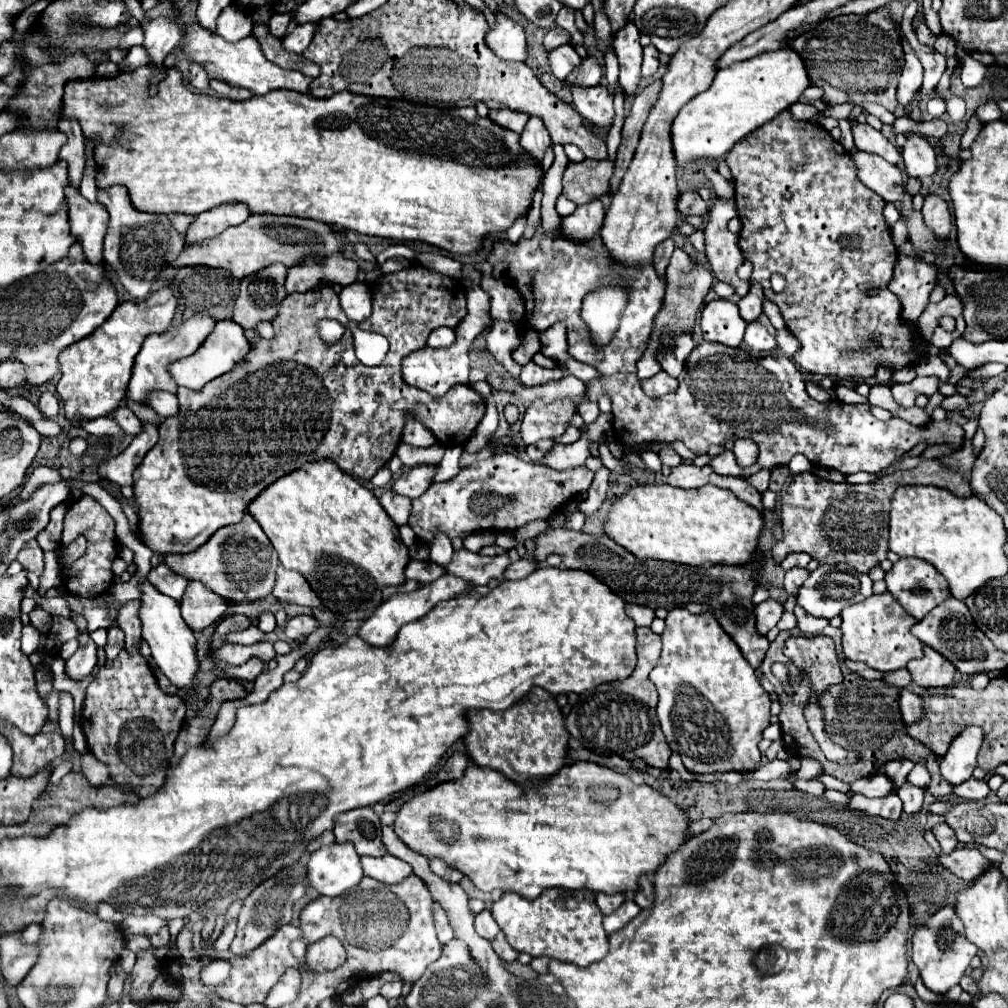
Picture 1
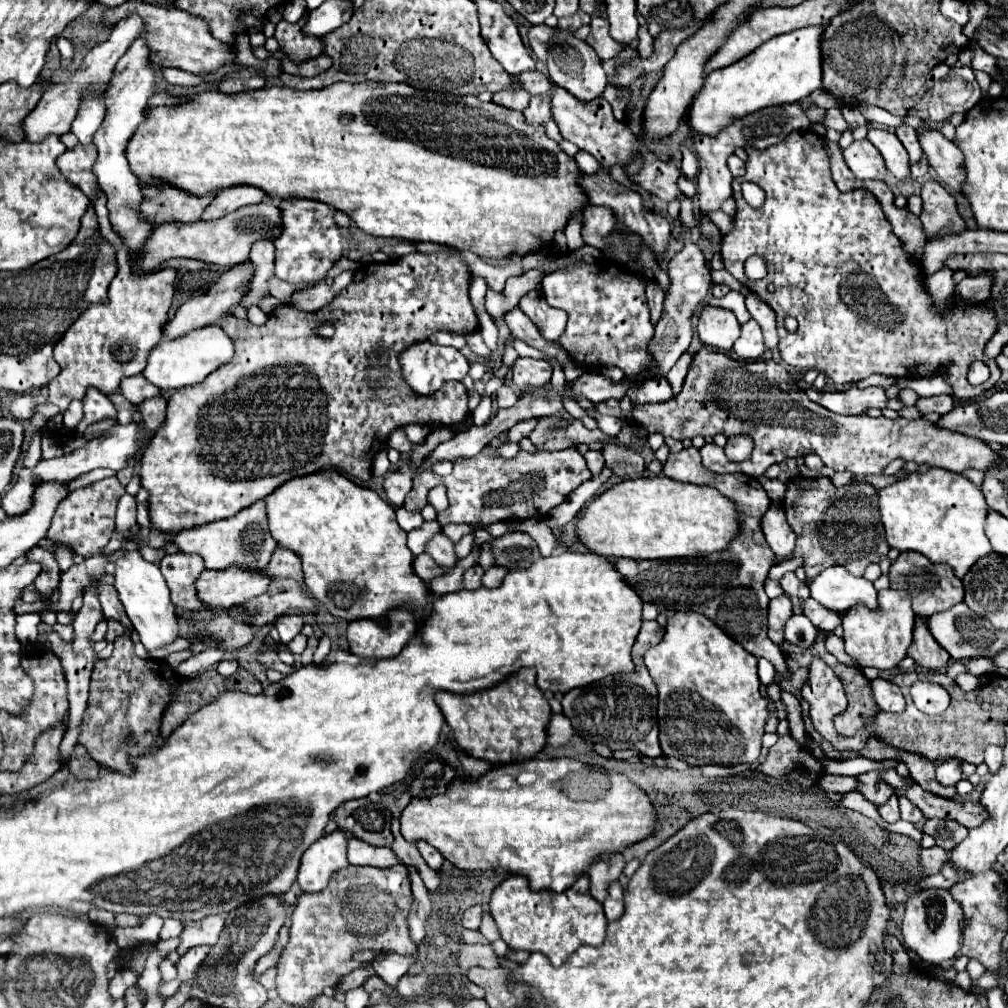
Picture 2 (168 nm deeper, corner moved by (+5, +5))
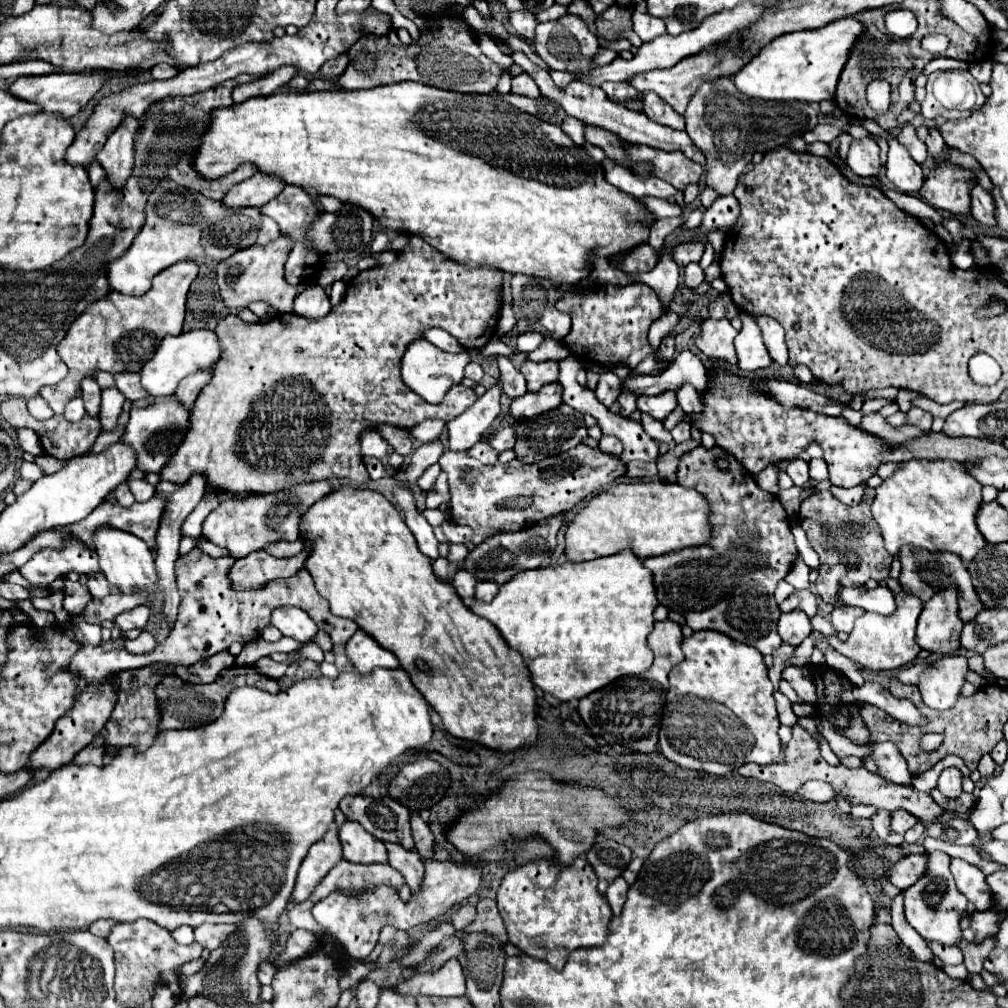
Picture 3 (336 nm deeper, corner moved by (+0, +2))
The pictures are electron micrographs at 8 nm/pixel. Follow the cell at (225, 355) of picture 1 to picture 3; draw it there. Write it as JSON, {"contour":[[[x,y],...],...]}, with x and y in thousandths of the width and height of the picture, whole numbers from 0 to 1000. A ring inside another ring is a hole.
{"contour":[[[189,326],[174,334],[164,334],[154,352],[140,366],[140,382],[148,392],[172,392],[178,378],[195,368],[209,366],[219,354],[217,336],[207,326]]]}

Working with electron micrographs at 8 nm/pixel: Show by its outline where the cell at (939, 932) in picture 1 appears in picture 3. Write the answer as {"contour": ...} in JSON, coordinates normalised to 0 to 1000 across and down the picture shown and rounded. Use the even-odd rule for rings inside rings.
{"contour":[[[926,844],[920,848],[922,848],[920,866],[914,870],[914,874],[898,882],[898,910],[900,910],[900,916],[916,932],[930,934],[939,939],[949,939],[955,932],[951,914],[953,914],[953,908],[959,904],[959,890],[955,890],[955,886],[951,886],[951,882],[947,880],[947,874],[941,864],[943,850],[936,844]]]}

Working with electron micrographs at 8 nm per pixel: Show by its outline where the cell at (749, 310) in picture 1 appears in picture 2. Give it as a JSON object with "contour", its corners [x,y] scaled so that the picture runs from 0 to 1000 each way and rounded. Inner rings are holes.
{"contour":[[[742,292],[740,294],[740,306],[742,306],[744,313],[754,321],[760,345],[768,347],[772,343],[770,312],[768,312],[768,308],[764,308],[764,304],[760,304],[760,300],[756,300],[750,292]]]}

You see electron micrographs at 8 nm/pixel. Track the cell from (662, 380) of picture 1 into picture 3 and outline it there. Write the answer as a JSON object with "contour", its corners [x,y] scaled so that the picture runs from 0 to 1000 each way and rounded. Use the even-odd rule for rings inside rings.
{"contour":[[[660,388],[654,392],[634,392],[632,394],[632,406],[636,410],[642,410],[654,418],[658,418],[668,406],[672,404],[670,398],[670,390],[668,388]]]}

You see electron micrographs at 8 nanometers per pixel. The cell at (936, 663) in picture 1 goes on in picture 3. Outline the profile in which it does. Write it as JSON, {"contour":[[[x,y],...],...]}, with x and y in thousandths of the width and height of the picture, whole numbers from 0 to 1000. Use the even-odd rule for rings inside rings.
{"contour":[[[941,580],[918,598],[910,618],[910,640],[928,650],[943,650],[951,644],[949,630],[955,616],[949,612],[949,584]]]}

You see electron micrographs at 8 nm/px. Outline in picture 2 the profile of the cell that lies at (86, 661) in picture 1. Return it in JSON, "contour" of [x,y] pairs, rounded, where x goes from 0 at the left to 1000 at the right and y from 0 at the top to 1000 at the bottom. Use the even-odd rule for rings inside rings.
{"contour":[[[87,581],[83,585],[83,601],[75,607],[75,613],[73,613],[73,643],[75,645],[83,645],[87,641],[91,641],[91,637],[87,635],[89,629],[93,627],[95,619],[103,615],[103,609],[101,609],[101,603],[99,603],[99,597],[95,593],[95,581]]]}

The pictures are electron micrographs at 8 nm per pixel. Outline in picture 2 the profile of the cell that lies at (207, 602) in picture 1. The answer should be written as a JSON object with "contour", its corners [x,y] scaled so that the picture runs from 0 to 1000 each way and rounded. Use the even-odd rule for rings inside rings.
{"contour":[[[226,562],[224,565],[204,565],[194,577],[196,591],[206,601],[228,603],[240,599],[266,585],[268,573],[256,565],[240,565],[240,562]]]}

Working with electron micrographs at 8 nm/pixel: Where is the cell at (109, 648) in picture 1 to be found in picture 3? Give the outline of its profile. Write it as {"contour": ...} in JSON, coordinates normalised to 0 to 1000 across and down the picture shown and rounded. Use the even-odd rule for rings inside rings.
{"contour":[[[134,602],[134,604],[126,606],[126,608],[120,608],[120,610],[114,614],[114,618],[116,618],[122,626],[128,626],[128,624],[142,624],[144,618],[146,618],[146,612],[148,612],[146,604]]]}

